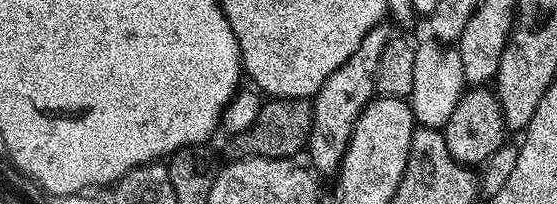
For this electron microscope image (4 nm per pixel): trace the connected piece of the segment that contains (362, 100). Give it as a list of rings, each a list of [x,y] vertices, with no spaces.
[[[385,22],[375,25],[367,34],[367,38],[359,42],[359,50],[355,50],[355,54],[351,54],[351,58],[347,58],[347,62],[343,62],[343,66],[339,66],[339,70],[335,70],[335,74],[331,74],[331,78],[327,78],[327,82],[323,82],[316,96],[312,97],[313,121],[307,157],[309,156],[310,160],[308,163],[318,173],[336,173],[355,130],[359,114],[375,98],[379,58],[383,58],[383,46],[387,46],[391,35],[391,28],[388,27],[390,28],[390,25]]]

